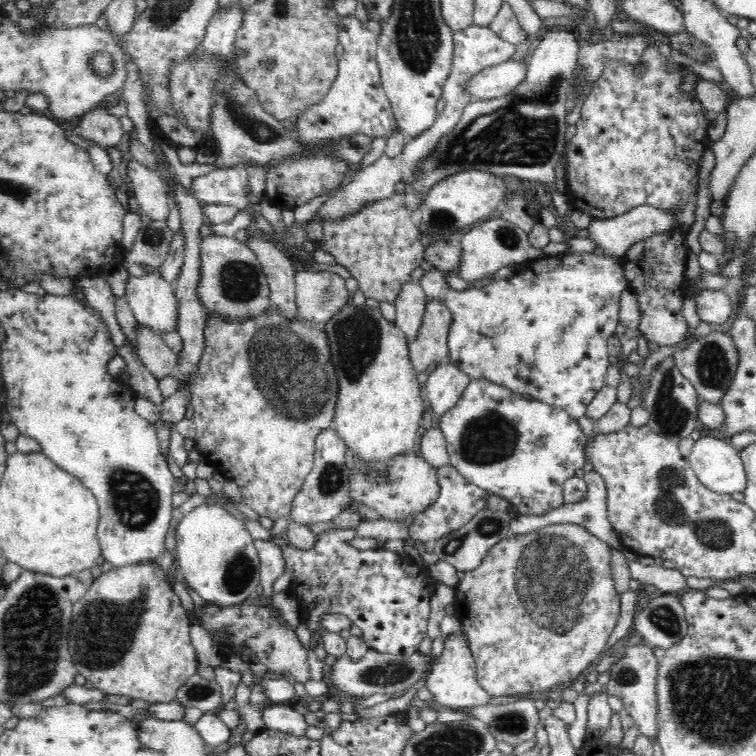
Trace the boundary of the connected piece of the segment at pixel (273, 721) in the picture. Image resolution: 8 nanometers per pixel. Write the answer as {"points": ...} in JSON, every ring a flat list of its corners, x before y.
{"points":[[293,704,270,705,261,712,262,720,268,729,304,737,308,726,304,713]]}

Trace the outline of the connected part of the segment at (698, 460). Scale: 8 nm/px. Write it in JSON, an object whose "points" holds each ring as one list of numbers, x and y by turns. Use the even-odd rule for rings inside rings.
{"points":[[705,431,688,457,692,471,708,489,729,495,745,489,746,474,738,450,714,433]]}

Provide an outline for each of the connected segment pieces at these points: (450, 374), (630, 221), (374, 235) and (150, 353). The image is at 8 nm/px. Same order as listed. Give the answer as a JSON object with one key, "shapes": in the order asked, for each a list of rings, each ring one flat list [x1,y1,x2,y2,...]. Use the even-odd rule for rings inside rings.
{"shapes":[[[448,359,440,362,430,373,424,386,424,397,430,402,438,422,442,414,446,414,452,406,456,406,461,392,470,381,470,377]],[[640,206,618,218,592,219,587,227,597,252,616,258,640,238,663,233,675,225,675,210,660,210]],[[392,198,369,202,368,206,363,206,359,211,348,214,340,222,336,222,336,220,334,222,322,222,320,246,324,252,334,256,337,264,350,271,351,277,356,278,359,282,359,289,366,298,375,298,379,302,386,301,393,304,398,297,402,284,412,281,410,279,412,270,422,264,421,252,424,250,424,245,420,243,421,234,418,226,412,220,414,215,415,212,408,210,398,202,394,202]],[[138,325,135,333,135,349,146,368,158,380,176,374,178,354,166,345,164,339,144,325]]]}

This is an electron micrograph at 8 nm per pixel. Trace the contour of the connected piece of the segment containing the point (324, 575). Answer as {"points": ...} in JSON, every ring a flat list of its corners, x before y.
{"points":[[355,528,334,529,317,536,313,550,295,548,290,542,283,551,285,567,290,568,293,577,289,589,301,604,301,621,307,625,313,638,320,638,319,620,324,613,344,614,362,630,362,638,370,649,380,653,410,656,418,651,420,642,426,637,426,625,430,616,431,588,422,581,417,563,408,555,396,554,385,549,361,550,349,544,356,538]]}

